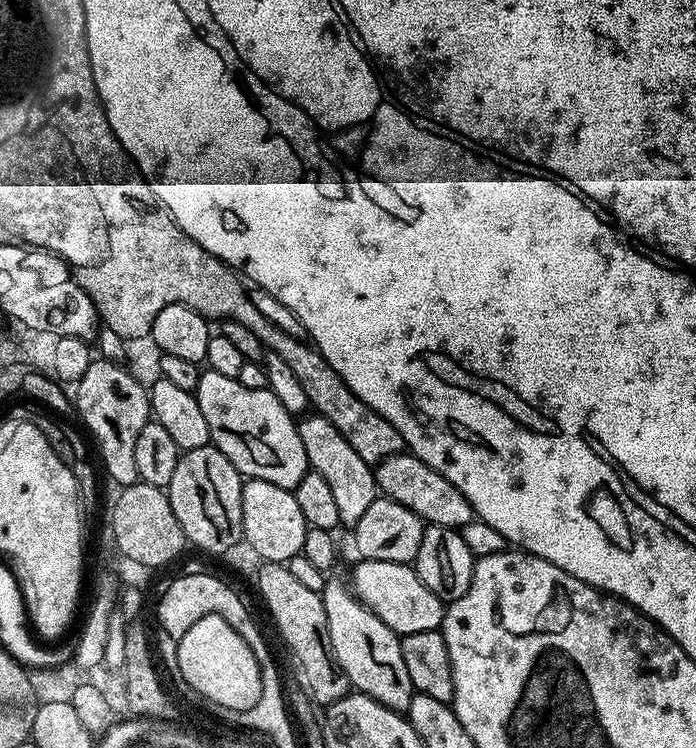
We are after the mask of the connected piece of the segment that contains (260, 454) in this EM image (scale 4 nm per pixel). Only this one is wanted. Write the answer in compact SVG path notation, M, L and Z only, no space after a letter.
M211 370L200 373L200 381L194 393L198 406L202 406L202 415L206 417L206 426L210 426L211 443L241 474L241 477L274 482L295 490L298 482L310 471L300 429L292 413L274 398L267 387L262 390L250 390L242 386L239 378L218 374Z

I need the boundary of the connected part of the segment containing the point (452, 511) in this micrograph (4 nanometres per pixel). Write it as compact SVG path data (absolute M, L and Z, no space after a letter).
M411 454L391 456L375 465L374 471L377 489L387 499L406 506L406 510L414 510L414 514L418 514L418 518L424 521L425 525L437 524L459 530L465 528L474 518L470 502L466 502L462 490L458 490L454 482L442 478L438 470L426 466L426 462L422 462L416 456Z

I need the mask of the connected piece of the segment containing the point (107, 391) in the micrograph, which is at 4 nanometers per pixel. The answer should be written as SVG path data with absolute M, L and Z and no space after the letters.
M96 358L75 385L74 408L77 413L80 411L85 426L92 431L109 478L116 486L137 483L140 475L134 466L134 446L138 434L142 434L142 426L150 422L149 389L139 384L123 363Z

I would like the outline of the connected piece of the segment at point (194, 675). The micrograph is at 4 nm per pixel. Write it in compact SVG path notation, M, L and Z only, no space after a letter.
M217 612L198 618L198 622L194 622L194 626L186 630L186 634L179 636L176 640L176 657L182 678L186 678L188 685L209 704L226 706L230 713L240 713L258 706L258 698L262 698L262 674L258 670L254 650L250 650L250 646L242 642L242 634L238 634L238 630L234 630L234 626L230 626L230 622L226 622L226 618L222 618Z

